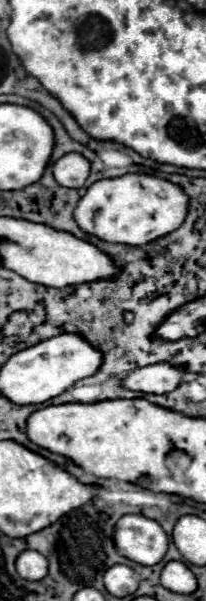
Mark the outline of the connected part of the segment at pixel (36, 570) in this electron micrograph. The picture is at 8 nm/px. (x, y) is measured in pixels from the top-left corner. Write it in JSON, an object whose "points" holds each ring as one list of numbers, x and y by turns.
{"points":[[23,551,17,557,17,573,27,581,41,581,47,575,47,559,39,551]]}

